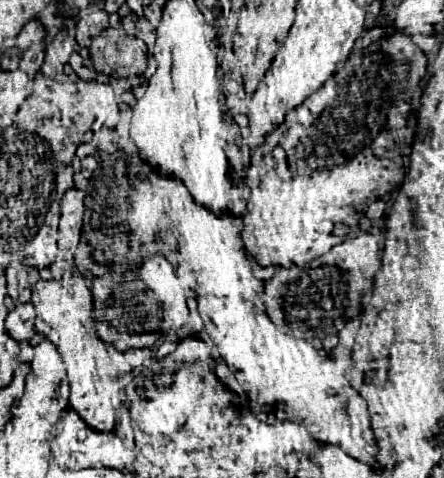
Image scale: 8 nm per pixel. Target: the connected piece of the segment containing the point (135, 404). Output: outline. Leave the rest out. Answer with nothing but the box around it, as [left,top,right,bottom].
[121,336,217,436]

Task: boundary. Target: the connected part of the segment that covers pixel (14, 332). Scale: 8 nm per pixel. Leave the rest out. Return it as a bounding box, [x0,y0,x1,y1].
[5,302,35,342]

